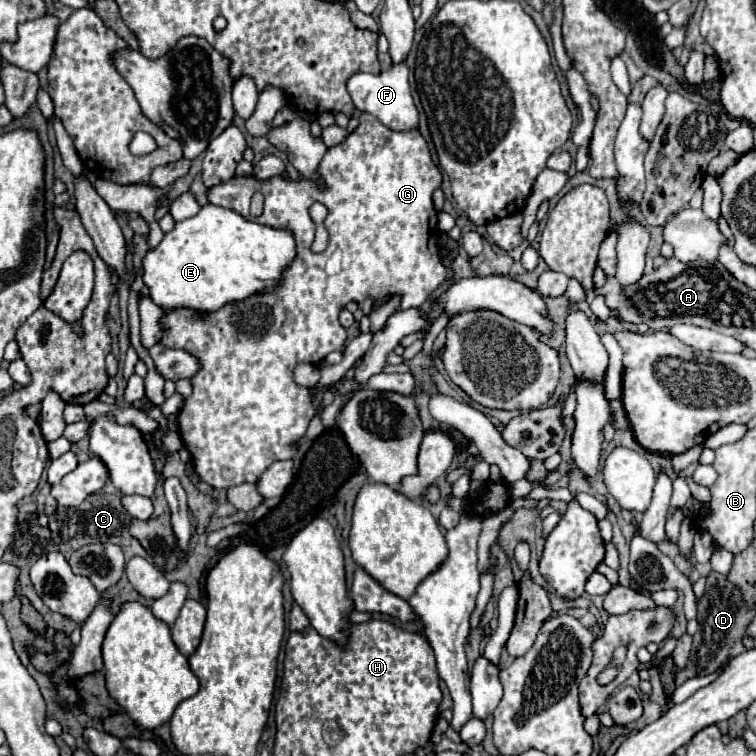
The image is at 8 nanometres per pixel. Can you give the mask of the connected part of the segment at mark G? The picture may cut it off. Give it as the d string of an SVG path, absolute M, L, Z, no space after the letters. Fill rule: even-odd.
M362 113L360 115L360 125L356 127L356 131L352 131L344 143L340 143L338 147L332 147L328 149L328 153L324 155L322 163L320 163L320 175L324 179L324 183L328 185L328 189L318 189L312 181L286 181L284 177L272 177L268 181L256 181L254 177L232 177L230 181L226 183L220 183L216 187L210 189L208 193L208 201L212 205L220 205L220 207L226 207L226 209L232 209L236 213L240 213L244 219L248 221L256 221L256 223L264 223L264 225L270 225L270 227L288 227L292 229L294 237L296 237L296 259L292 261L292 265L288 267L288 271L284 273L284 279L280 281L280 287L274 289L274 291L266 291L266 293L256 293L240 303L230 303L214 313L208 313L206 317L202 317L198 311L190 311L190 309L176 309L176 311L170 311L166 317L164 317L164 337L162 337L162 343L170 349L186 349L188 353L196 355L202 363L200 371L192 377L192 385L194 385L194 391L192 395L184 401L184 409L180 411L178 415L178 425L180 425L180 437L184 441L184 445L188 447L192 459L194 459L194 465L196 465L196 473L200 475L202 481L214 485L214 487L232 487L232 485L240 485L240 483L256 483L258 477L262 475L262 471L272 465L274 461L280 461L280 459L292 459L296 449L290 447L298 437L302 437L306 433L306 427L308 423L312 421L314 417L314 405L310 401L310 391L306 387L298 387L294 381L292 381L292 371L296 367L298 361L308 361L308 363L318 363L322 361L330 351L342 351L344 347L344 341L346 341L346 329L340 325L338 321L338 315L340 315L340 309L346 307L348 301L356 301L356 303L362 303L366 295L372 295L374 299L382 297L382 295L396 295L396 293L402 293L402 303L398 309L408 309L408 307L420 307L428 297L430 293L446 279L446 269L440 261L440 253L438 253L438 213L434 211L434 205L432 205L432 193L436 187L440 187L442 183L442 173L440 169L436 167L436 163L432 161L432 155L430 155L430 149L426 145L426 139L420 135L420 131L392 131L388 129L386 125L382 125L374 115L370 113ZM260 191L264 195L264 211L260 217L252 217L250 215L250 199L252 195ZM320 201L322 205L328 207L328 217L324 219L324 225L328 229L328 235L330 235L330 243L326 247L326 251L322 253L312 253L310 251L310 245L312 245L312 239L314 239L314 231L316 231L316 223L312 221L310 217L310 207L312 203ZM234 313L238 317L236 325L230 327L230 319L224 319L224 315L230 315Z

